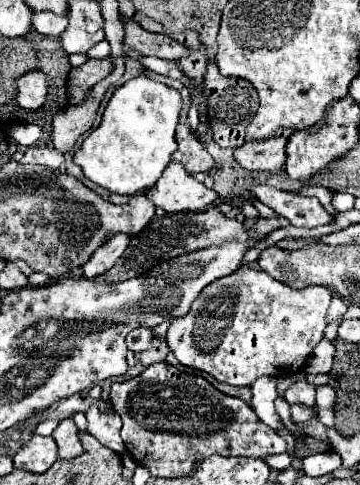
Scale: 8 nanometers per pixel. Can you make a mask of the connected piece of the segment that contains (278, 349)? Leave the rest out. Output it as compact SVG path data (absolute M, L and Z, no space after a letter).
M242 265L234 273L212 281L208 289L202 289L184 317L172 319L170 329L166 333L166 343L180 365L204 371L212 375L216 381L224 381L234 387L248 387L262 375L292 375L306 365L310 353L324 337L330 301L332 291L328 291L326 287L304 287L296 291L272 279L262 269Z

